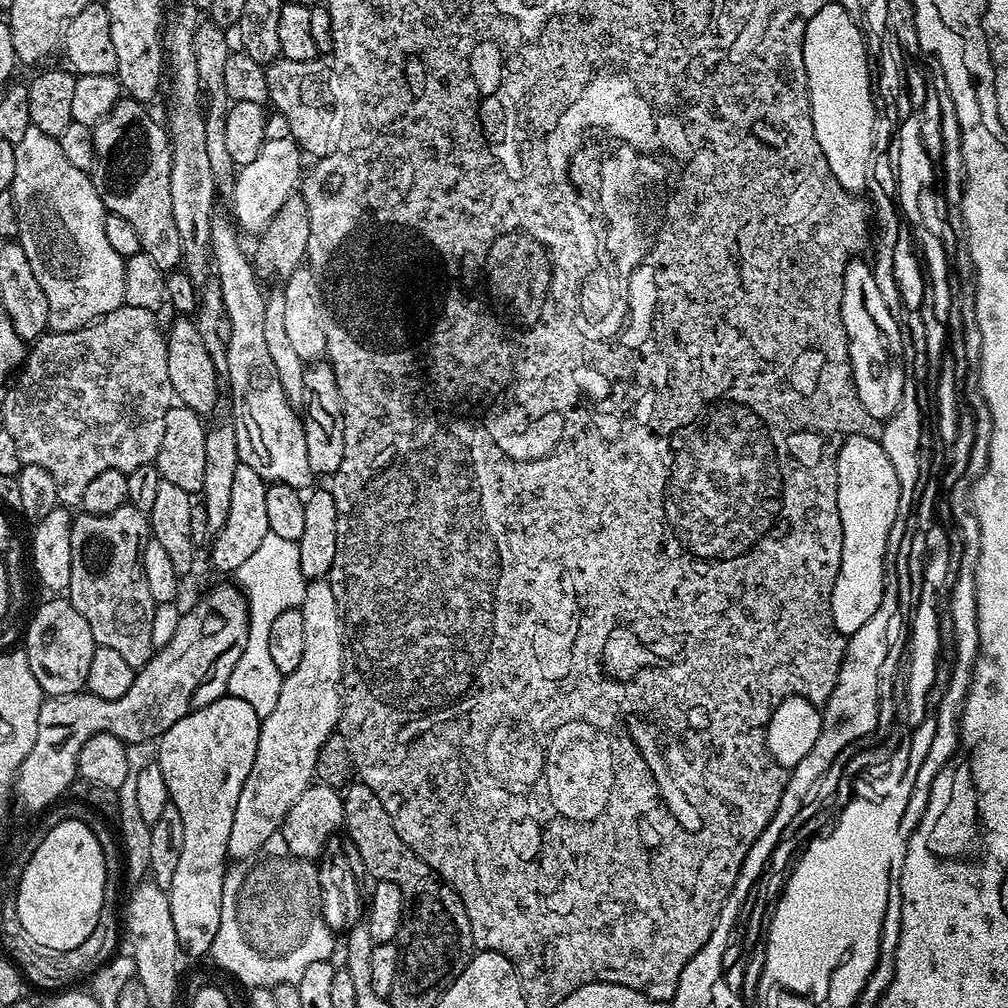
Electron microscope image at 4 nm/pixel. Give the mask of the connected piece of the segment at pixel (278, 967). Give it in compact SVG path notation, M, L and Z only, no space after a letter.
M289 854L263 856L252 862L257 864L247 865L248 873L241 880L235 880L232 874L225 875L218 934L210 953L211 959L216 959L218 967L237 976L242 983L248 984L249 989L273 989L278 984L299 984L302 974L306 974L306 966L333 959L332 951L336 948L337 940L323 917L317 865L311 859Z

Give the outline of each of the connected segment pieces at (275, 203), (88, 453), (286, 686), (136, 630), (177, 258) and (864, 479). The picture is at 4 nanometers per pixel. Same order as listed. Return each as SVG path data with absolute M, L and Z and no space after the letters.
M291 136L265 140L262 150L258 150L258 158L254 162L243 165L235 173L232 188L232 212L235 223L248 232L263 233L264 227L278 214L278 210L286 202L286 198L297 191L302 180L300 172L302 153Z
M121 304L118 310L114 310L110 314L101 316L100 319L95 320L93 324L87 324L86 327L78 329L77 332L54 332L47 331L39 340L35 341L27 349L26 359L19 369L18 377L20 376L20 381L9 390L8 393L4 396L4 424L2 424L3 431L9 432L10 435L14 438L14 446L18 446L18 458L20 459L21 465L33 464L34 466L42 466L46 470L50 470L50 474L56 480L56 498L61 505L64 506L73 506L72 504L79 505L83 498L83 495L86 491L86 486L90 485L90 482L93 481L98 474L102 473L102 470L118 470L119 472L130 473L133 472L138 466L143 464L151 464L156 459L158 454L158 446L162 446L162 430L166 430L166 414L174 406L174 393L172 391L172 383L170 382L170 366L168 365L168 341L166 339L165 333L160 332L160 328L156 325L157 317L151 312L142 310L138 306L130 306L129 304Z
M327 579L309 581L300 609L303 614L302 659L289 676L283 677L281 693L278 694L278 702L274 710L260 721L258 750L254 758L254 766L250 766L250 774L242 786L242 794L238 794L238 806L234 806L234 823L230 826L228 854L233 861L244 859L247 861L255 857L261 851L259 848L272 835L275 837L279 833L287 812L313 783L318 750L322 750L326 738L330 738L337 731L340 722L346 638L343 634L339 599L335 587Z
M129 503L110 514L81 511L79 515L70 530L72 565L66 598L86 618L96 645L115 650L139 670L156 651L153 627L157 602L150 594L150 586L146 586L142 566L144 546L150 536L149 517Z
M122 98L92 128L94 162L92 185L98 190L108 212L117 212L134 226L142 251L154 258L165 274L181 267L182 238L178 238L178 225L174 223L174 210L170 207L170 166L172 145L163 123L148 113L145 105L136 100Z
M850 436L838 454L838 514L842 518L842 562L830 600L832 621L844 637L853 636L882 606L886 591L884 559L890 556L890 541L902 512L902 495L894 462L879 440Z

